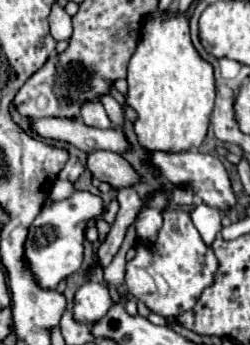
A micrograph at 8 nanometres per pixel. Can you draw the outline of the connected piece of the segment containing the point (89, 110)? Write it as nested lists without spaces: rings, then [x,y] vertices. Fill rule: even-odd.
[[[93,101],[93,103],[85,103],[81,107],[81,119],[85,125],[89,127],[99,127],[99,129],[109,129],[111,127],[111,121],[103,109],[101,103]]]

